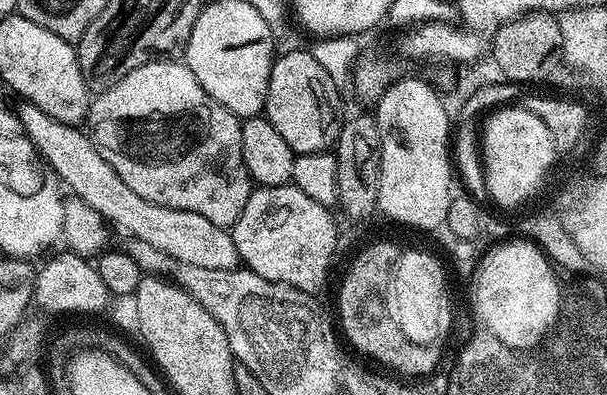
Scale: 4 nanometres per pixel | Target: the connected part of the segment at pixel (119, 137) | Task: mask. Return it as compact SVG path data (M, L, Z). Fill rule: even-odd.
M172 58L153 60L151 64L143 64L130 70L130 74L126 74L126 78L114 82L105 92L95 93L88 105L86 128L98 154L102 154L102 158L106 158L106 162L110 162L110 166L114 166L118 178L122 178L122 182L126 182L126 186L130 186L130 190L134 190L134 194L138 194L138 198L146 198L146 202L154 202L158 206L170 206L174 210L190 210L194 214L202 214L202 218L210 218L210 222L214 222L214 226L231 230L238 222L238 214L242 214L242 206L246 206L246 198L250 198L254 187L252 179L248 177L246 162L242 158L242 130L240 129L242 120L230 110L226 110L226 106L214 102L214 98L210 98L210 94L206 94L206 90L202 90L202 86L198 86L198 78L194 78L194 74L188 69L187 64L183 62L175 64L176 62Z

